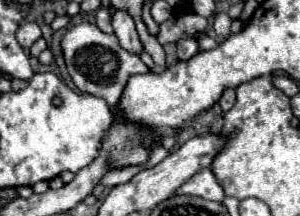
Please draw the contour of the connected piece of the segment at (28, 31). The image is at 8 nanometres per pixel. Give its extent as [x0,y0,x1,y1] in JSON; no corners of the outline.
[17,23,41,49]

